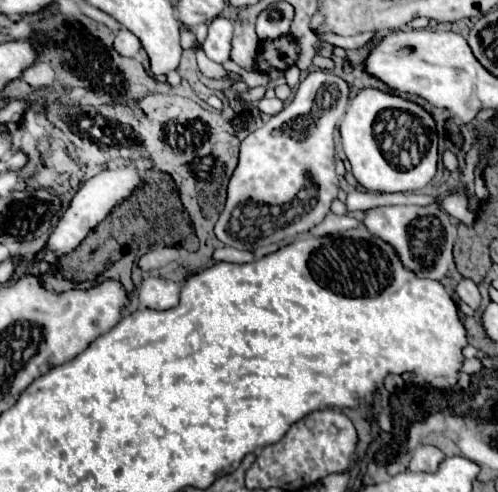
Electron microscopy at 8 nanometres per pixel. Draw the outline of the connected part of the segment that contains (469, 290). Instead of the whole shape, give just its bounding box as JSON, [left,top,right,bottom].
[455,278,481,310]

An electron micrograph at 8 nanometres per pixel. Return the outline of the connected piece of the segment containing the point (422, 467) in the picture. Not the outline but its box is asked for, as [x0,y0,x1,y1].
[409,446,443,472]

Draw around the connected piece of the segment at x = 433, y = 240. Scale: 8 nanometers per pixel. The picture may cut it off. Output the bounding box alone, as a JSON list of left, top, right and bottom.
[363,206,457,280]

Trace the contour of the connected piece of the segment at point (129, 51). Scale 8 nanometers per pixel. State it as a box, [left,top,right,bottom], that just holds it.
[113,28,139,56]

